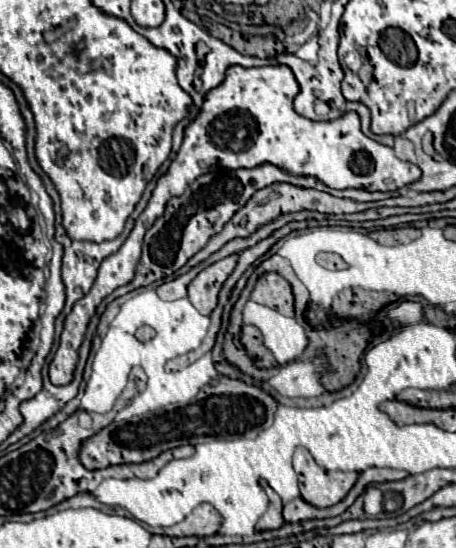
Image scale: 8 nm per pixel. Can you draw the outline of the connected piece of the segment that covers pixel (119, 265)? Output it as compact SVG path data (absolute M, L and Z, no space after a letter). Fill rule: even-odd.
M234 64L226 70L224 82L212 88L204 96L198 116L184 130L184 142L176 158L170 162L168 172L158 178L156 188L148 200L148 206L136 218L130 236L126 238L126 242L120 246L118 252L106 256L100 262L98 276L90 292L84 294L74 304L72 312L66 316L64 330L60 334L60 346L48 370L52 384L56 386L70 384L72 372L78 362L78 348L82 344L86 326L96 312L96 306L112 290L128 284L130 278L134 278L144 232L162 214L166 202L172 196L182 194L182 190L190 182L194 182L194 178L206 174L210 168L220 164L228 170L234 170L234 168L254 168L260 166L262 162L270 162L294 174L316 176L328 188L366 188L382 192L402 188L420 178L420 168L416 164L396 158L392 148L362 134L360 118L356 112L346 112L344 116L328 122L316 122L296 114L292 102L298 90L300 86L292 70L284 64L260 66L260 68L244 68Z

